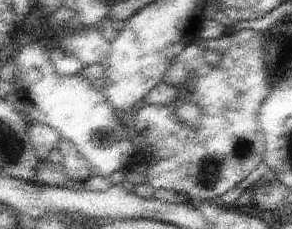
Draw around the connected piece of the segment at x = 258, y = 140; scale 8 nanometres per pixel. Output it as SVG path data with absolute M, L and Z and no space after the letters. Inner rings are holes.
M240 30L228 32L218 39L205 40L198 38L190 43L176 57L176 61L168 67L162 82L178 89L178 99L170 105L146 104L135 115L135 127L142 132L142 140L152 145L153 162L147 167L146 177L154 189L172 189L176 193L184 193L193 202L212 201L224 195L230 189L236 188L238 183L244 181L248 175L262 163L266 151L264 131L258 121L260 107L268 95L272 93L271 77L267 74L265 62L266 48L264 37L256 30ZM206 51L222 52L222 59L216 67L206 61ZM196 75L196 89L190 91L186 81ZM182 103L194 103L202 109L202 119L198 127L190 129L176 122L176 107Z

